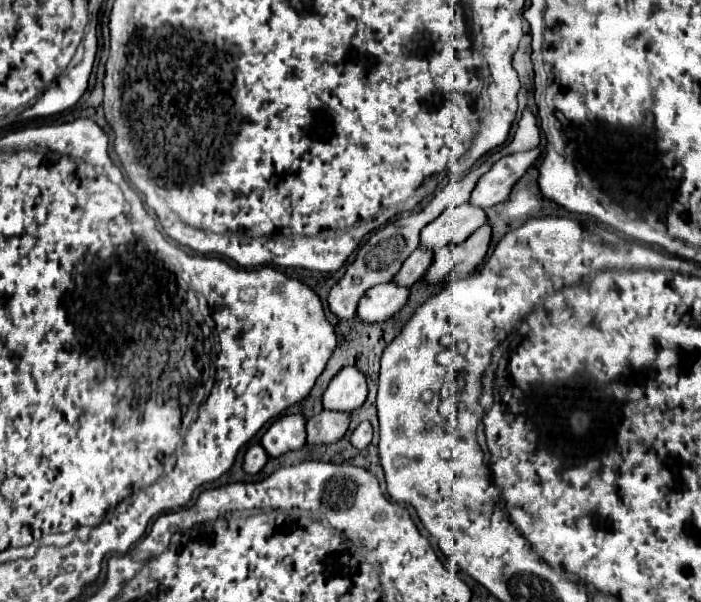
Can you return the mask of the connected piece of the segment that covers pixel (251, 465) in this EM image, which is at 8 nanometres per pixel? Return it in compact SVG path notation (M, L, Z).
M253 444L249 446L249 450L245 452L245 458L243 458L243 470L245 474L259 474L261 468L267 464L267 452L263 450L261 444Z

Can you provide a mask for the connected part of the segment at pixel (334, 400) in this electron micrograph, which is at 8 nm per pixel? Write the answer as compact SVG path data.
M345 366L327 386L321 396L323 410L337 410L351 414L359 406L363 406L367 398L367 382L365 376L353 368Z

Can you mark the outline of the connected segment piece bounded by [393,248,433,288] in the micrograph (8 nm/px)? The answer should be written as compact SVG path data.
M417 248L417 250L403 262L403 266L401 266L401 270L397 272L397 276L393 278L393 282L399 284L399 286L405 286L405 288L411 288L411 286L425 274L425 270L429 268L431 256L433 256L433 252Z

